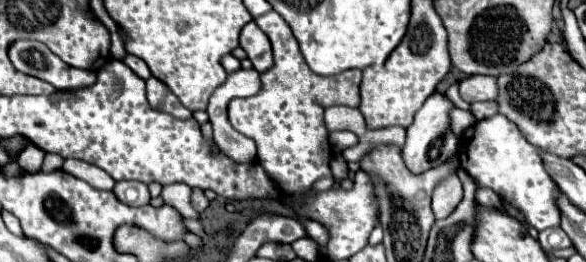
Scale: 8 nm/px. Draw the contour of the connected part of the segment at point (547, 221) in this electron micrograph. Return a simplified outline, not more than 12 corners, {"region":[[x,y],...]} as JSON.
{"region":[[505,116],[459,138],[461,168],[533,228],[561,224],[557,186]]}

